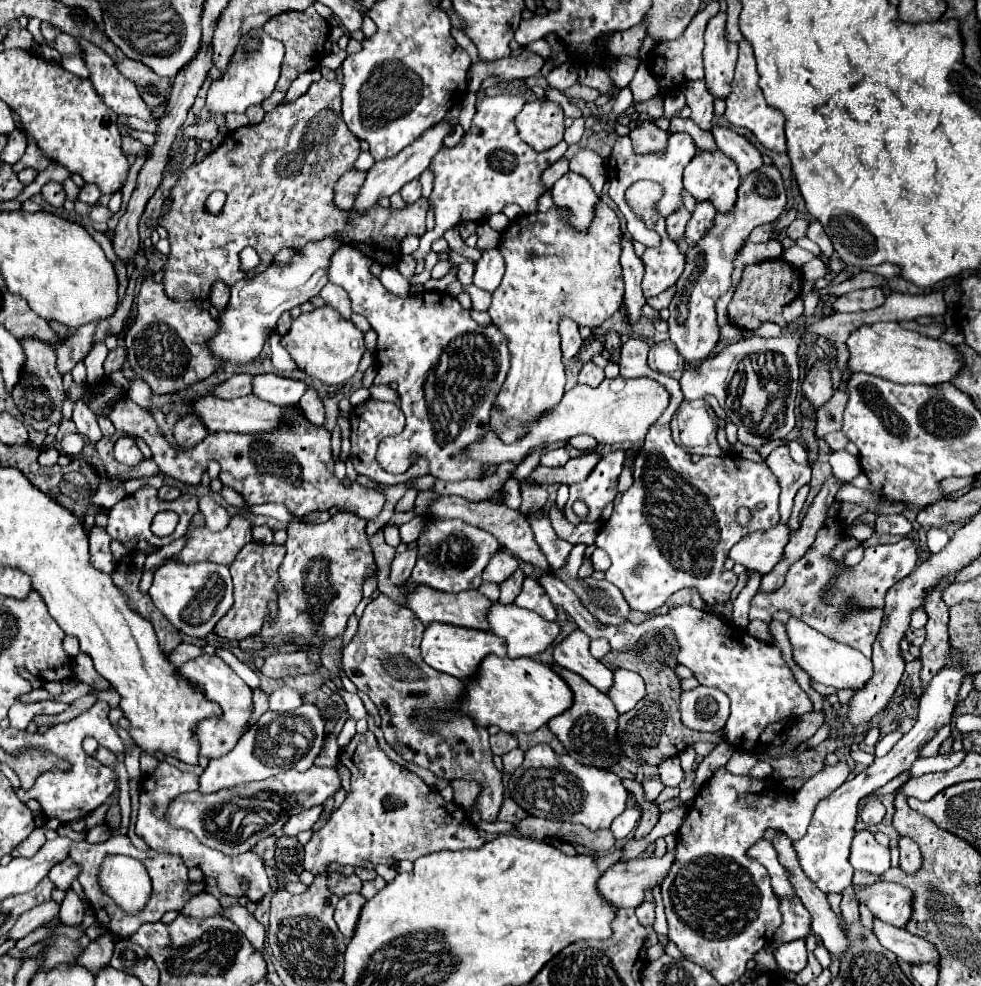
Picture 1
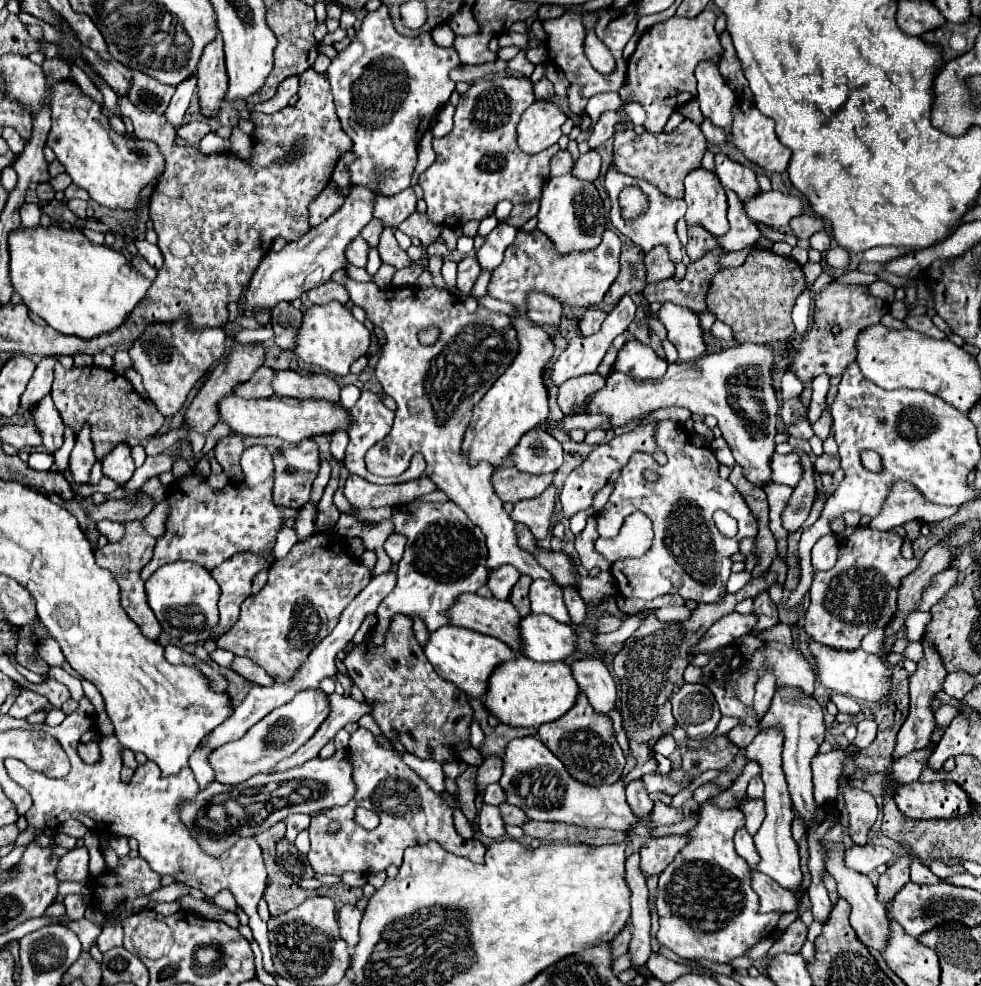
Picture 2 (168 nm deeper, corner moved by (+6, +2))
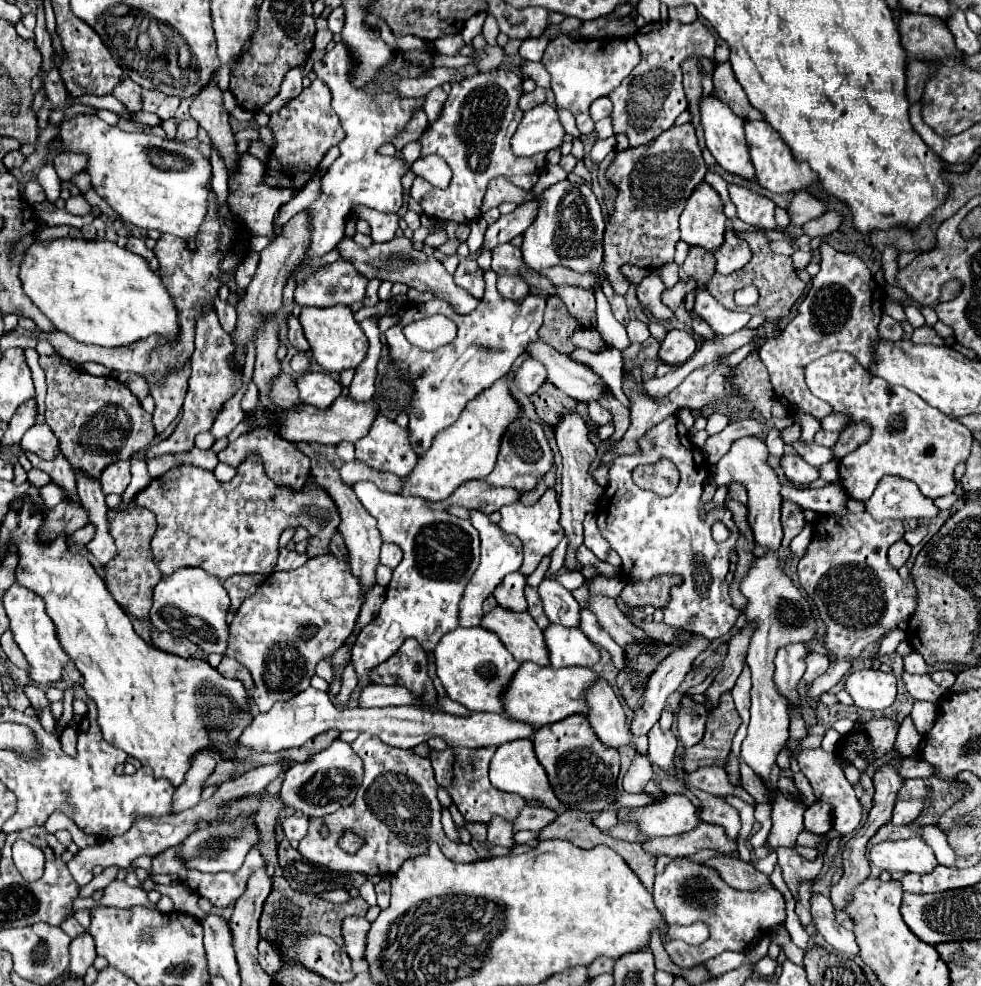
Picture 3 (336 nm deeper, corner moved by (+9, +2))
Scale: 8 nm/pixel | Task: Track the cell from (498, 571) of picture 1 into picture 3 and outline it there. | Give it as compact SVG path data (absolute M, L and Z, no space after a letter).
M511 573L503 579L503 583L499 583L493 597L497 599L497 603L503 609L527 611L527 601L525 601L525 595L523 595L523 587L525 587L525 577L521 573Z

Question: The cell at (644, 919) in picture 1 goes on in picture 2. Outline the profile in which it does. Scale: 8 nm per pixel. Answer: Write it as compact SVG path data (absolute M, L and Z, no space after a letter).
M630 923L622 929L622 933L618 933L616 937L614 937L614 941L612 941L612 953L614 953L614 957L620 957L620 955L624 955L626 951L628 951L628 943L630 943L630 933L632 929L630 929Z

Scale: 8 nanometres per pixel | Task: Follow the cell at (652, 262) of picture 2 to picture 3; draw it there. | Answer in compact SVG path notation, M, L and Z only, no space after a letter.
M651 271L651 275L647 279L641 281L641 285L637 285L637 299L639 303L651 313L653 319L657 321L667 321L673 317L673 311L667 309L661 303L661 293L663 293L665 285L663 281L657 277L657 271Z

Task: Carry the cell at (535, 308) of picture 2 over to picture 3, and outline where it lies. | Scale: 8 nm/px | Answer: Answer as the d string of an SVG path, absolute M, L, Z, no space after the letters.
M499 275L497 291L509 299L523 299L529 293L529 285L519 275Z

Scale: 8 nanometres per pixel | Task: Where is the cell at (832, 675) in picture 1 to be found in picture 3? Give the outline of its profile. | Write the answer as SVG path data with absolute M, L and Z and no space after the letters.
M863 669L847 677L845 691L853 697L859 709L879 713L893 705L897 695L897 679L893 673Z

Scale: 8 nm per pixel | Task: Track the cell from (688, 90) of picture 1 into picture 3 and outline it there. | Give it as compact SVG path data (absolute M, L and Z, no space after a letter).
M691 125L671 127L651 143L615 153L615 161L607 169L607 179L617 187L615 211L605 219L603 235L603 271L613 289L625 294L630 283L619 275L623 263L643 263L659 269L673 261L675 245L680 239L679 217L691 191L703 183L707 165L697 145Z

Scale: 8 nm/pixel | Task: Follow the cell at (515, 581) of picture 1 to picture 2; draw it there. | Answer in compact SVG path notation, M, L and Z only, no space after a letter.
M522 575L522 577L518 579L518 583L512 587L510 595L508 595L508 601L516 607L516 611L518 611L522 617L530 613L530 603L528 603L528 599L526 599L526 593L528 593L530 583L532 583L532 579L526 577L526 575Z

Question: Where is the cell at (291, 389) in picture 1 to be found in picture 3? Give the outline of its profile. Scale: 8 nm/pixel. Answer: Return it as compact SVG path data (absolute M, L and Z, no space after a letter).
M303 373L297 381L301 401L319 409L327 409L339 395L341 395L341 385L327 373Z

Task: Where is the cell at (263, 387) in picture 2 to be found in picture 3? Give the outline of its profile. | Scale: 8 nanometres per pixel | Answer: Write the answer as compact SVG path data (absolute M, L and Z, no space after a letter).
M281 373L275 381L273 381L273 391L271 391L271 399L275 405L283 407L283 409L293 409L297 405L301 405L301 399L299 399L299 391L295 387L295 381Z

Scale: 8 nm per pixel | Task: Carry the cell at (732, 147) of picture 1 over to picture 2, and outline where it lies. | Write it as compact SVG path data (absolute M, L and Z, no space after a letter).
M716 153L714 161L716 161L716 171L718 171L722 185L732 189L734 193L738 193L740 201L754 197L760 191L758 181L756 181L756 173L752 167L746 167L738 161L732 161L724 153Z

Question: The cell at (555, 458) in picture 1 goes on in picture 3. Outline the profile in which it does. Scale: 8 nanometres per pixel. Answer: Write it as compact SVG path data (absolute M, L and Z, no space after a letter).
M519 417L503 433L497 465L491 471L491 475L487 475L485 483L489 483L491 487L511 487L517 491L531 491L535 489L539 479L551 469L551 465L553 465L553 451L547 443L541 423L531 421L527 417Z

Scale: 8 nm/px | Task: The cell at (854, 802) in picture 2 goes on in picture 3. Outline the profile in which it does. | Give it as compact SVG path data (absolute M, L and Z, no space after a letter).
M787 739L787 743L783 745L783 749L787 749L789 755L795 755L795 759L797 759L801 771L805 773L805 777L809 779L809 783L811 783L811 787L813 787L813 795L817 797L817 801L829 803L829 805L833 807L833 829L837 831L841 837L853 835L855 829L857 829L859 823L861 823L861 811L863 811L863 807L861 807L859 799L855 797L853 787L851 787L849 781L845 779L843 769L839 767L839 763L835 763L835 755L823 751L821 747L819 747L819 749L801 747L801 739L797 739L797 741Z

